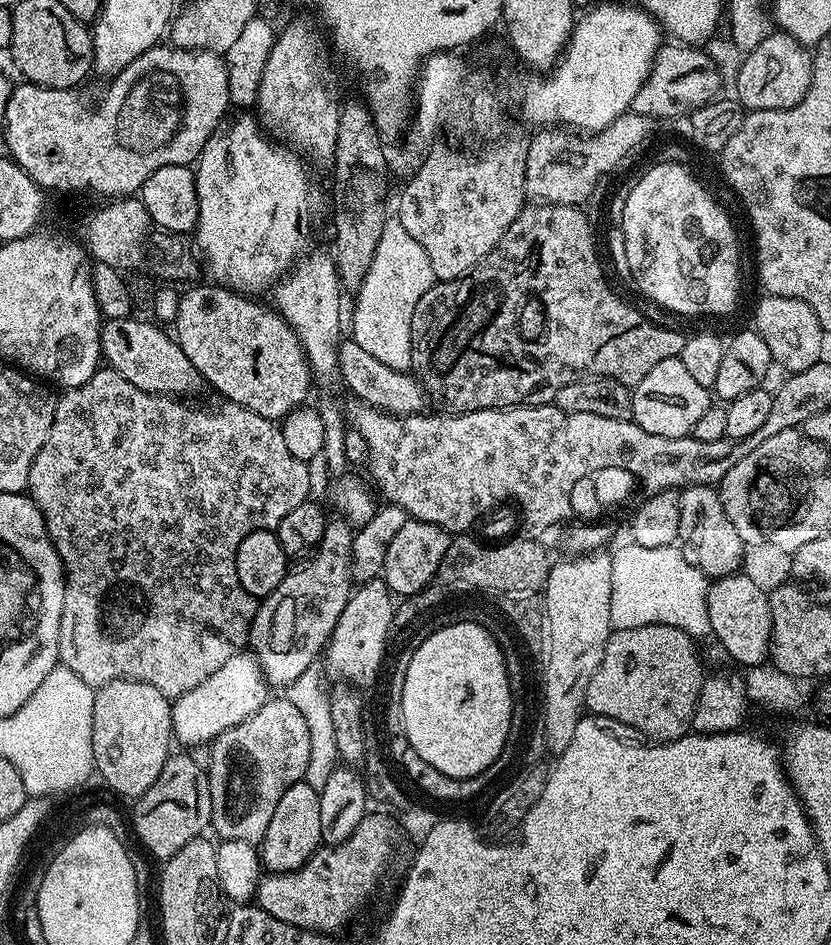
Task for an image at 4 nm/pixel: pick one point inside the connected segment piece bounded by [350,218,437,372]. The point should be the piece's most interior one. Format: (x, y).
(399, 274)

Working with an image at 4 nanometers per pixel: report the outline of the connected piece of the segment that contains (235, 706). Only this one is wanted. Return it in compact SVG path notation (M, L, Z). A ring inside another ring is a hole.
M251 651L234 654L206 682L186 690L177 700L172 701L172 735L184 744L211 745L223 732L238 726L250 714L254 714L270 699L270 685L264 679L264 671Z

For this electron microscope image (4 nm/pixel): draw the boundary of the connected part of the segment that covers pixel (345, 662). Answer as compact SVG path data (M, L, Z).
M383 579L369 580L353 591L322 656L323 667L331 679L333 676L340 680L336 682L347 682L360 690L375 682L376 675L380 672L380 663L384 660L384 651L388 648L393 607L393 597L385 588Z

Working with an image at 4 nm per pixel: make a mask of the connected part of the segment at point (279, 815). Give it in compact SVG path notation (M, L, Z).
M306 783L295 784L282 794L274 809L274 818L258 845L263 867L268 872L296 872L321 847L319 830L319 791Z

